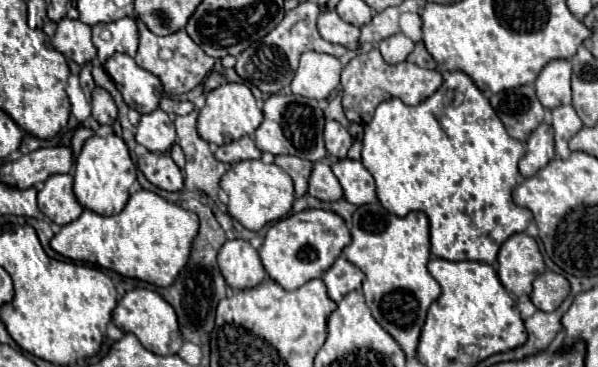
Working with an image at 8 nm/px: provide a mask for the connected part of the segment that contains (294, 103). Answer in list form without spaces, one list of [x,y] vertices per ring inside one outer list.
[[[271,95],[263,105],[263,117],[263,123],[255,131],[255,145],[259,151],[269,151],[273,155],[295,155],[311,163],[327,155],[323,145],[325,117],[315,99],[301,95]]]

